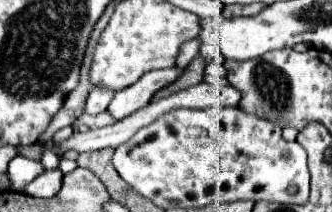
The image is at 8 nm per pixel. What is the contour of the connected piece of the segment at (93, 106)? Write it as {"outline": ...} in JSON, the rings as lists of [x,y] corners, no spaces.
{"outline":[[[93,87],[87,99],[87,113],[97,115],[101,111],[107,109],[107,105],[111,103],[115,91],[107,91],[107,87]]]}

